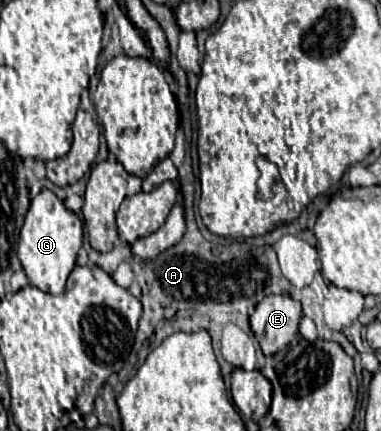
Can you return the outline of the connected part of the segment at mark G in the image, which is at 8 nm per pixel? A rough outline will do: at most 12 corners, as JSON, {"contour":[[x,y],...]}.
{"contour":[[54,192],[32,198],[18,260],[32,286],[62,294],[82,220]]}

